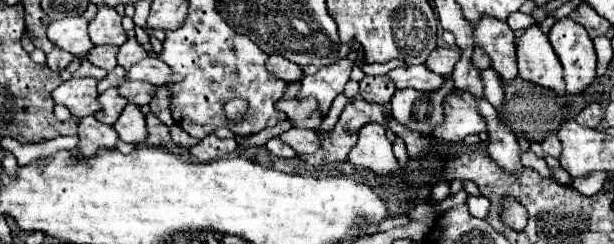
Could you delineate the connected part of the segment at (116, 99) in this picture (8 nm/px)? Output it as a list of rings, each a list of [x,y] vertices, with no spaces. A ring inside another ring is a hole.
[[[108,88],[106,92],[98,94],[98,102],[102,102],[102,108],[94,116],[96,116],[96,120],[100,120],[104,124],[114,124],[116,118],[120,116],[122,108],[128,104],[128,100],[122,98],[116,88]]]

